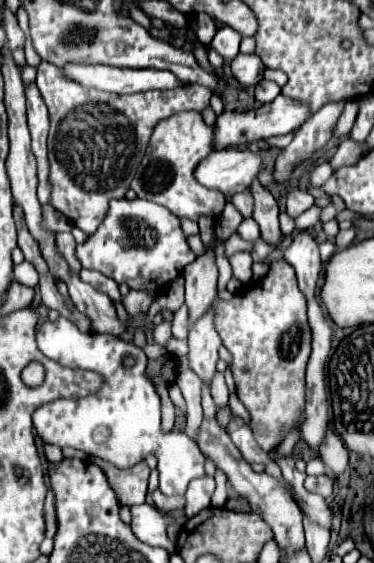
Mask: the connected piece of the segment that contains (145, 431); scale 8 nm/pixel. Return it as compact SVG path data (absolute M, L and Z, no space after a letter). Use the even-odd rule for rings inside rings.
M67 317L57 321L45 321L37 329L39 351L71 369L89 369L103 377L103 385L97 393L83 399L57 399L37 407L33 413L33 425L43 443L57 447L73 447L87 455L111 461L119 469L129 469L143 461L147 455L155 455L159 461L159 491L167 497L185 495L187 485L195 477L205 475L205 457L197 445L183 431L163 431L161 427L161 401L147 379L147 355L143 349L115 335L83 333ZM133 355L137 363L131 369L123 367L123 357Z

